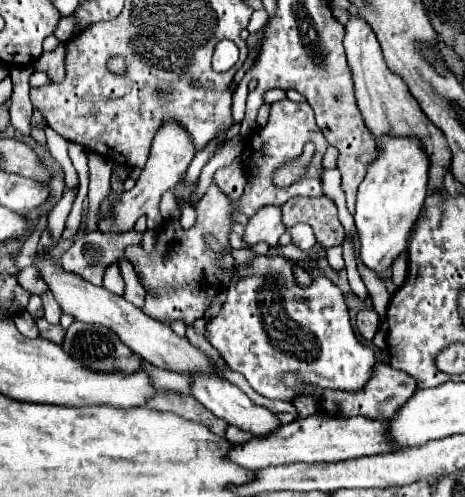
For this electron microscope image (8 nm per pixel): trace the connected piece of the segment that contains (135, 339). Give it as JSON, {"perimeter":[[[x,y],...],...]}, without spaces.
{"perimeter":[[[36,253],[34,255],[34,265],[40,269],[48,289],[52,291],[54,299],[58,301],[60,309],[68,315],[72,315],[76,321],[82,323],[98,323],[114,333],[118,333],[120,341],[128,345],[134,353],[138,353],[142,359],[148,363],[162,367],[162,369],[172,369],[178,373],[212,373],[214,367],[206,359],[202,351],[190,345],[188,339],[178,337],[168,325],[158,323],[156,319],[150,319],[142,309],[134,307],[130,301],[126,301],[120,295],[114,295],[106,291],[104,287],[96,287],[92,283],[86,283],[82,277],[62,271],[62,265],[56,261],[52,253]]]}

